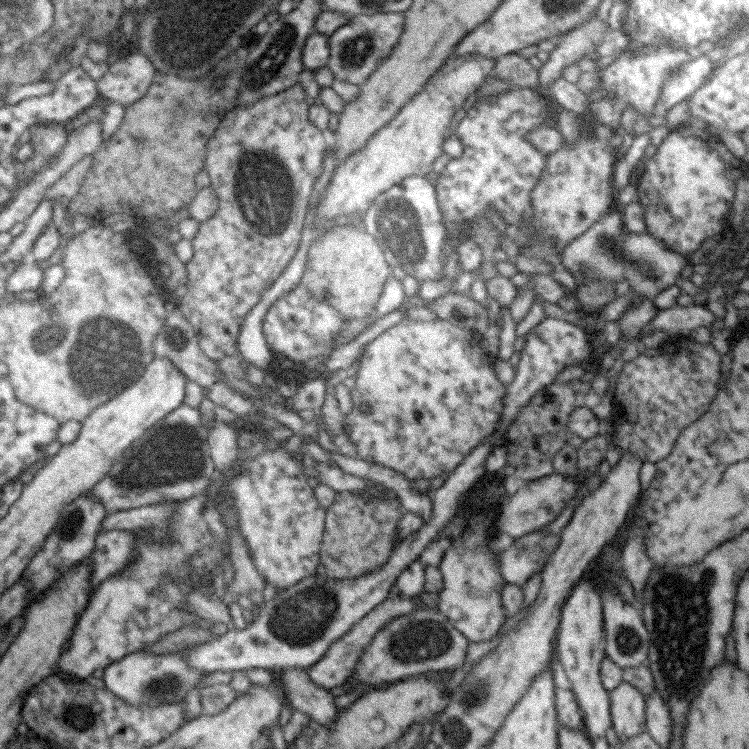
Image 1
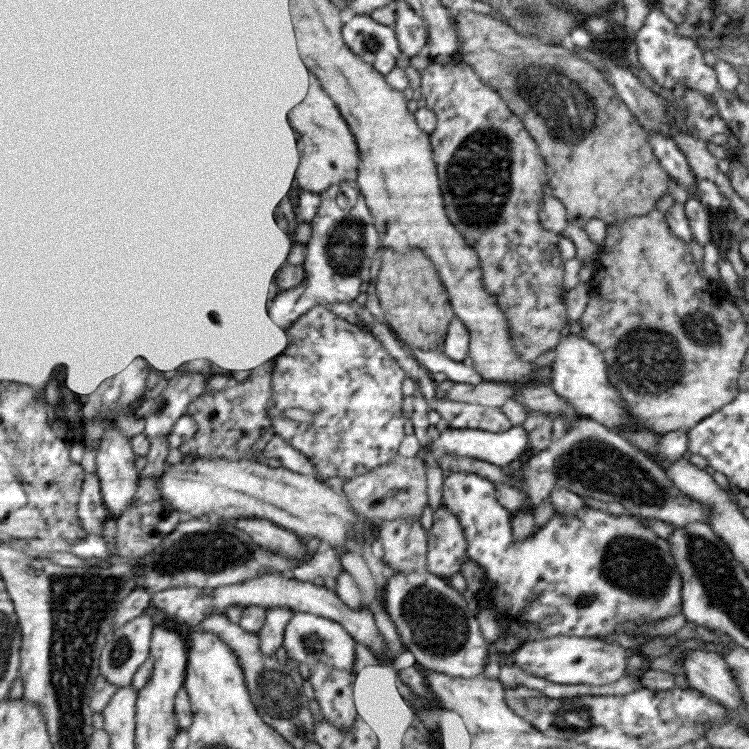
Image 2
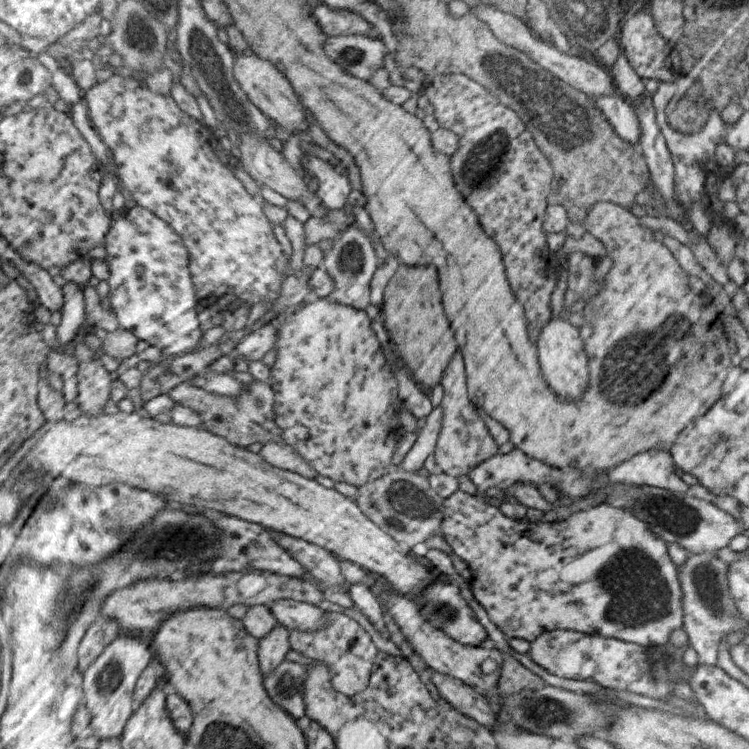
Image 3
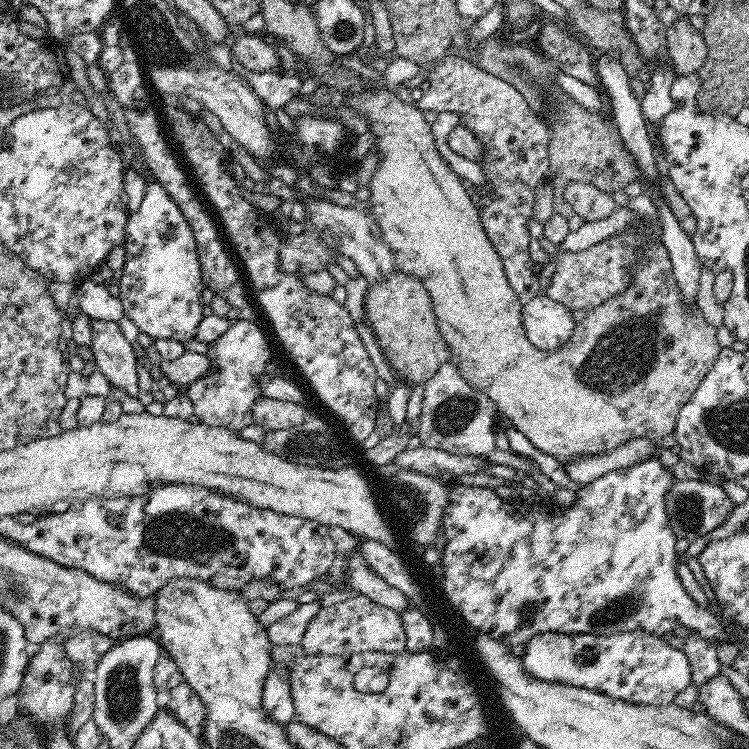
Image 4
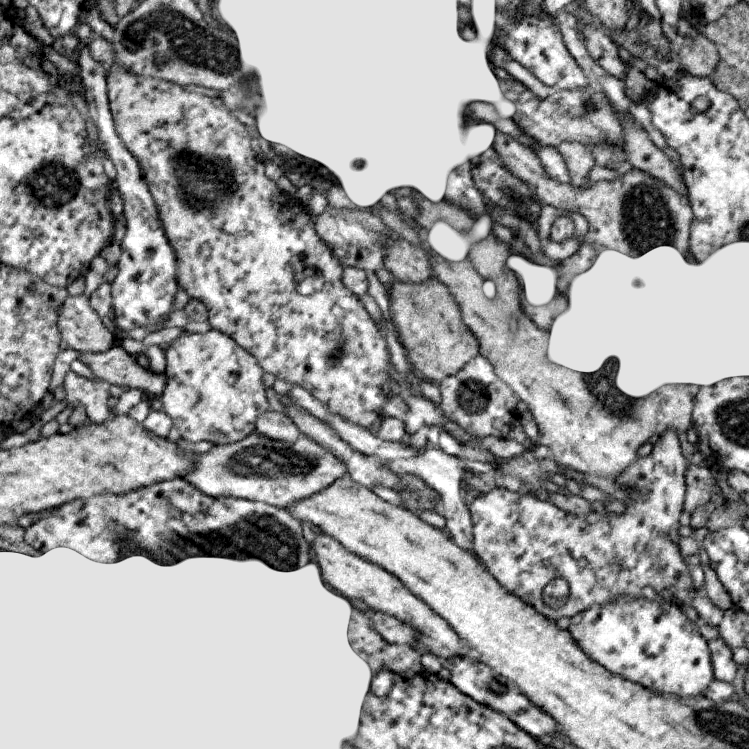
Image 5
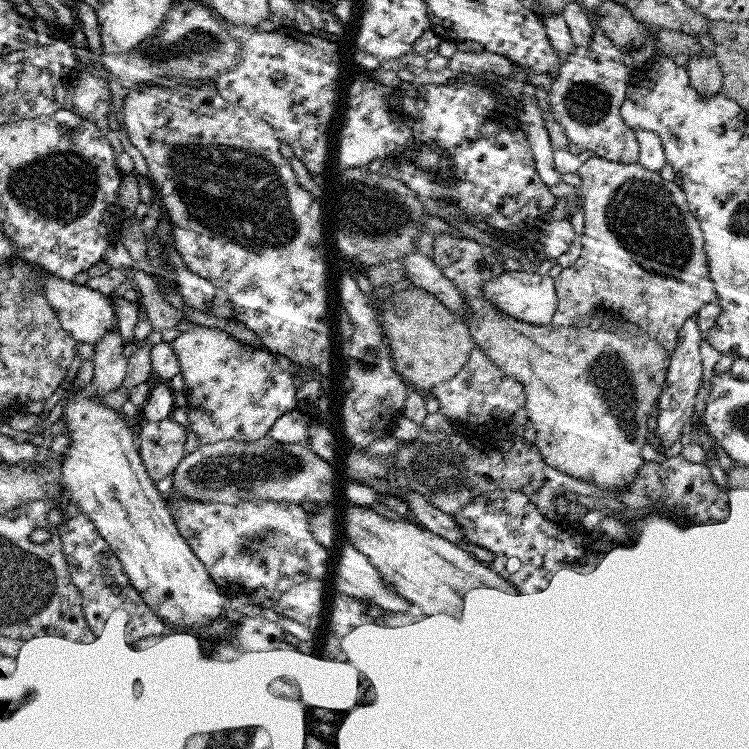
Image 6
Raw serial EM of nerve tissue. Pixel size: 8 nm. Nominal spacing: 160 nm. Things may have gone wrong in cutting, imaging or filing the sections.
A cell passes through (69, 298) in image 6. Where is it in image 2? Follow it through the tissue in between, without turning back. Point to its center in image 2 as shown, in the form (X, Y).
(116, 466)

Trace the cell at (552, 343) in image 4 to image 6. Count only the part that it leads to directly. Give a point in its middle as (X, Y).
(531, 298)

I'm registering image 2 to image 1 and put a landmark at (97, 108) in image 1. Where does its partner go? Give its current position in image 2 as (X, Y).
(643, 91)

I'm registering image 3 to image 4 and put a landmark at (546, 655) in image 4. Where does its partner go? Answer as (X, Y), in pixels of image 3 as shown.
(569, 645)

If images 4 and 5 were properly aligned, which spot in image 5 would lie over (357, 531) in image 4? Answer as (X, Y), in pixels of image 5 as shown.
(330, 546)

